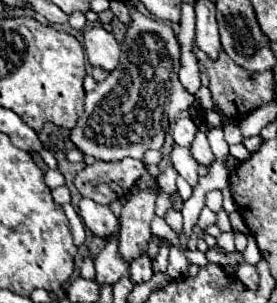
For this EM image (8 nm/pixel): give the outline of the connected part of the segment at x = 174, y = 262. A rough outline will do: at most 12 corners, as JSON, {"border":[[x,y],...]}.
{"border":[[179,247],[169,251],[167,273],[173,279],[187,277],[187,257]]}

